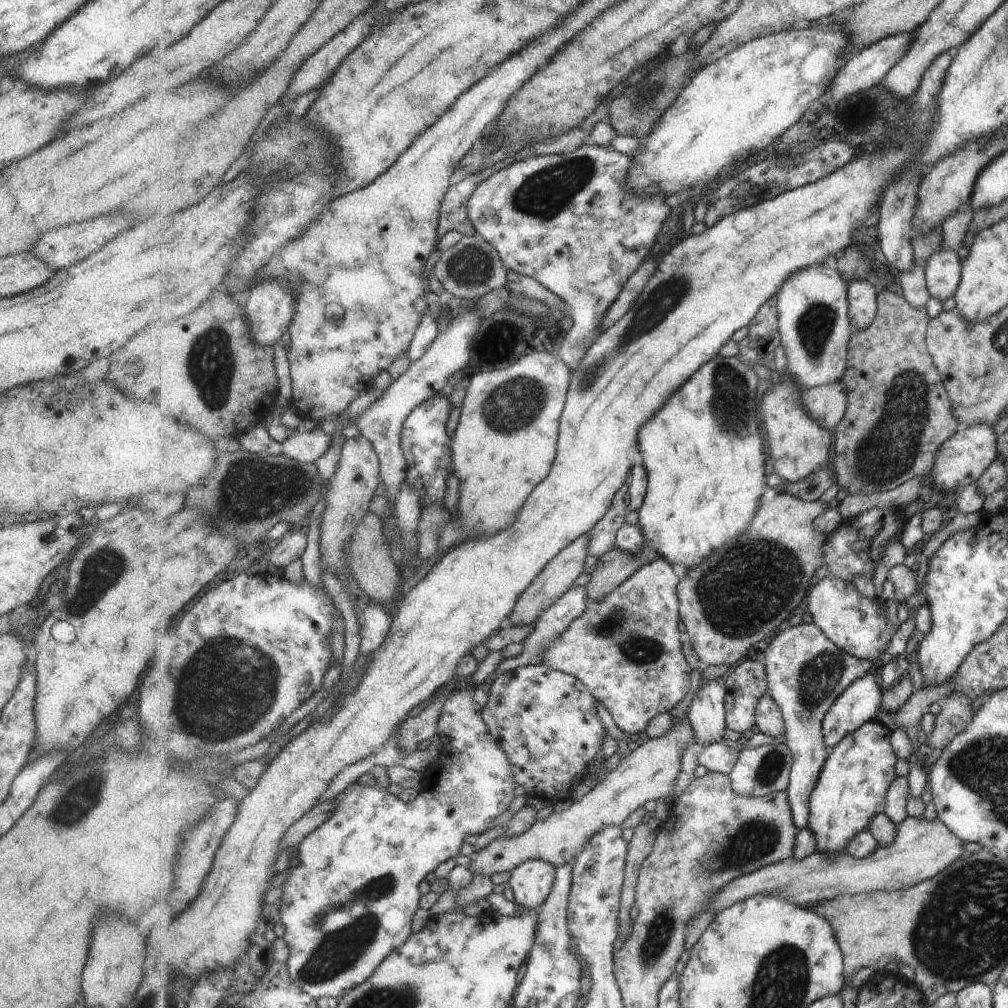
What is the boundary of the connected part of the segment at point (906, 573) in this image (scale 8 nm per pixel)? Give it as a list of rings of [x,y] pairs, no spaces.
[[[898,564],[889,570],[887,579],[894,586],[894,595],[885,602],[888,610],[888,621],[893,626],[899,626],[899,618],[897,618],[897,610],[901,604],[907,602],[907,598],[915,596],[917,590],[921,589],[921,581],[915,580],[917,575],[913,574],[910,567]]]

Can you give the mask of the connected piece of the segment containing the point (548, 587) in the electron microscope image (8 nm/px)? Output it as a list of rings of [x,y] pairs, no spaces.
[[[588,535],[579,537],[577,541],[563,549],[546,569],[531,583],[529,589],[519,597],[518,604],[507,618],[506,625],[527,626],[533,624],[549,607],[552,607],[560,598],[563,598],[567,591],[573,589],[575,580],[583,574],[585,562],[587,562],[587,546],[589,546]]]

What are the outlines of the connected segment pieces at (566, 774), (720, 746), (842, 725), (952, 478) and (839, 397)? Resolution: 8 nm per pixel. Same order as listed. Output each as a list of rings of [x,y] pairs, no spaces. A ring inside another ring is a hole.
[[[529,665],[518,668],[514,671],[507,671],[506,673],[495,674],[490,685],[489,700],[481,709],[484,721],[489,726],[490,731],[494,734],[497,741],[507,753],[512,764],[512,771],[518,785],[524,786],[528,796],[539,796],[547,800],[547,802],[557,802],[570,800],[573,792],[579,788],[579,784],[583,783],[589,772],[590,765],[593,760],[599,756],[601,748],[603,748],[603,738],[605,738],[606,727],[603,724],[602,718],[598,713],[598,700],[590,693],[590,690],[581,682],[576,676],[570,675],[566,672],[561,672],[551,668],[549,665]]]
[[[722,742],[697,747],[698,759],[708,771],[730,775],[738,761],[739,749]]]
[[[871,673],[856,680],[823,719],[822,731],[829,750],[833,750],[848,734],[877,720],[883,697],[882,688]]]
[[[986,423],[962,427],[945,441],[934,458],[934,468],[930,472],[931,486],[934,490],[941,492],[955,492],[964,486],[975,484],[976,480],[983,474],[983,471],[997,458],[996,442],[992,427]]]
[[[844,380],[802,391],[802,405],[828,431],[835,430],[848,407],[848,392]]]

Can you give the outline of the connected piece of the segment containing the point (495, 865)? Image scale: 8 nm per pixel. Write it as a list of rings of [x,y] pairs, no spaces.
[[[685,720],[678,725],[673,723],[667,734],[638,745],[615,770],[607,772],[594,789],[568,808],[538,820],[523,834],[503,834],[489,841],[485,847],[477,850],[477,856],[468,869],[479,875],[493,876],[497,872],[513,872],[533,859],[547,861],[557,868],[566,863],[574,864],[595,834],[603,832],[608,826],[621,826],[637,808],[645,807],[649,801],[667,799],[676,792],[682,752],[686,746],[693,744],[696,744],[696,736],[690,721]]]

